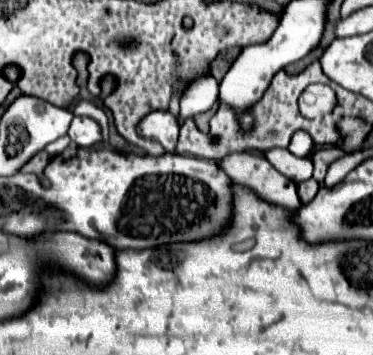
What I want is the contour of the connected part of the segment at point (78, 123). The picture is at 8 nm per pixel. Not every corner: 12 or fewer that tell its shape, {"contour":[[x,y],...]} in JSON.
{"contour":[[74,116],[68,136],[84,148],[102,142],[92,118]]}

